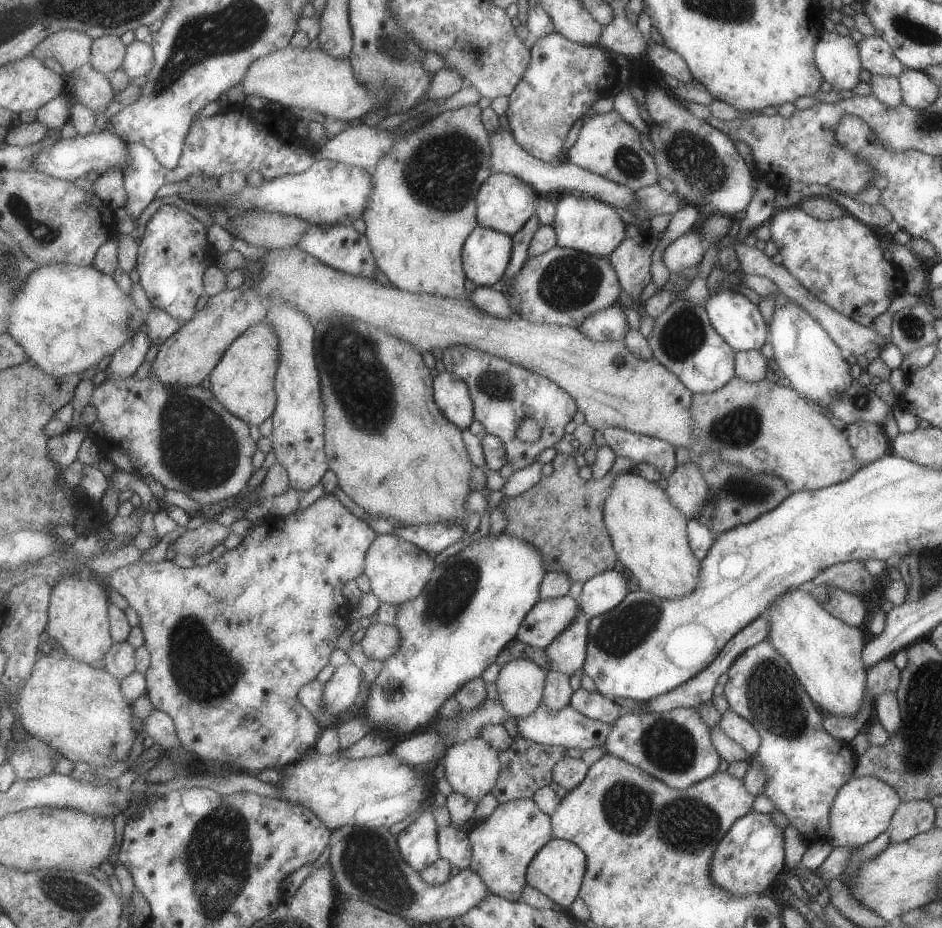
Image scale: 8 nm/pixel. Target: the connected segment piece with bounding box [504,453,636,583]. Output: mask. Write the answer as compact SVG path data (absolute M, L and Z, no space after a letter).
M560 453L553 463L556 467L554 476L545 476L534 488L528 489L516 498L504 499L505 514L509 521L504 531L512 534L514 538L532 542L544 554L546 568L550 572L552 570L566 572L574 578L574 581L586 583L600 572L619 566L617 551L614 550L612 537L605 525L605 501L616 476L630 471L636 462L617 457L612 468L602 478L590 480L584 480L580 476L580 466L574 454Z

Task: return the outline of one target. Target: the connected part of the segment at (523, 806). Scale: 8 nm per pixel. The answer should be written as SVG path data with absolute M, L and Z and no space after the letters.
M535 798L516 799L500 803L490 817L472 828L470 836L475 848L472 870L482 876L491 893L522 901L529 887L531 864L555 837L553 816L544 812Z

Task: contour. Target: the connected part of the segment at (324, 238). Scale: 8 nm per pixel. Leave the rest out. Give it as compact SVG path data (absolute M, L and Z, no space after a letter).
M338 223L324 228L322 224L312 224L299 245L302 250L313 254L316 258L320 258L326 264L330 264L332 268L336 267L342 272L346 272L346 274L352 274L352 276L376 278L378 276L378 268L381 268L374 254L369 236L367 233L358 232L354 226Z

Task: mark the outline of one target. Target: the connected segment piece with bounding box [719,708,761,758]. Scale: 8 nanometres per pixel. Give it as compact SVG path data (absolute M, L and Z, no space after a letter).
M728 708L726 714L722 714L719 727L728 738L742 746L750 758L758 754L761 743L760 732L754 728L752 722L736 714L732 708Z

